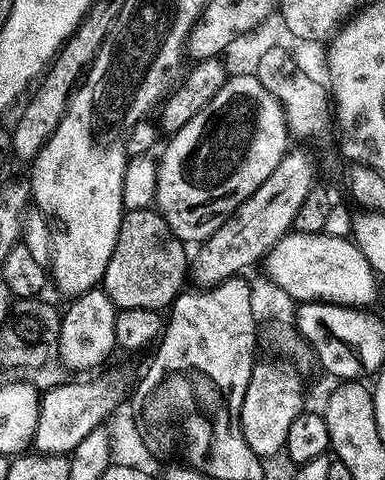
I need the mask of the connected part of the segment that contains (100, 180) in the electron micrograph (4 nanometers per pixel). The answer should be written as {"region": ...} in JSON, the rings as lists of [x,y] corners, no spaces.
{"region":[[[71,107],[36,160],[31,162],[31,200],[46,218],[51,233],[50,273],[54,278],[54,285],[56,281],[57,287],[65,293],[65,298],[78,297],[88,289],[97,288],[104,280],[106,263],[110,263],[110,255],[118,239],[120,221],[126,212],[122,203],[122,175],[127,162],[104,161],[104,157],[100,157],[100,149],[92,149],[92,141],[88,141],[88,112],[84,108]]]}

